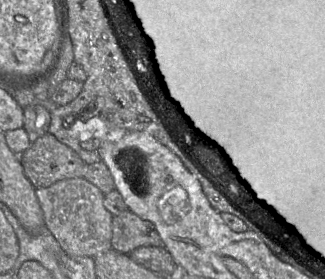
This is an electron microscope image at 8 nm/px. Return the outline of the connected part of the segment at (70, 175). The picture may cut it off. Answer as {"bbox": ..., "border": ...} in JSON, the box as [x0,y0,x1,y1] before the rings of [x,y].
{"bbox":[19,133,88,189],"border":[[[49,133],[32,141],[19,158],[25,176],[35,189],[47,188],[65,179],[83,178],[88,166]]]}

